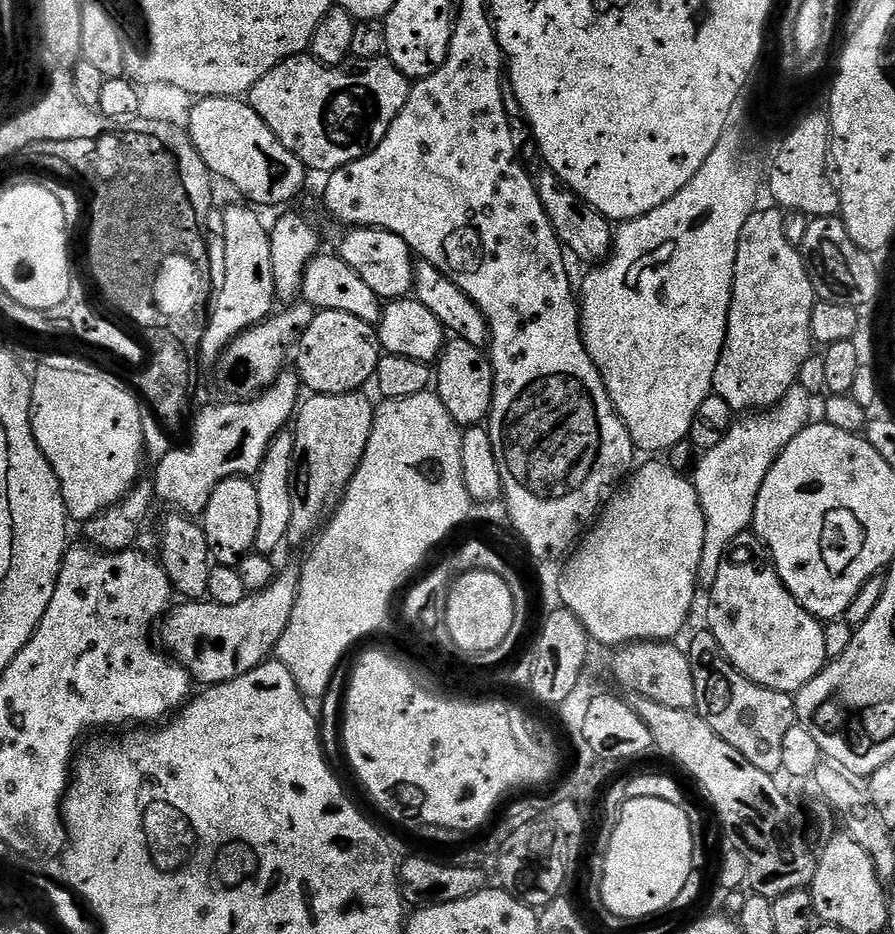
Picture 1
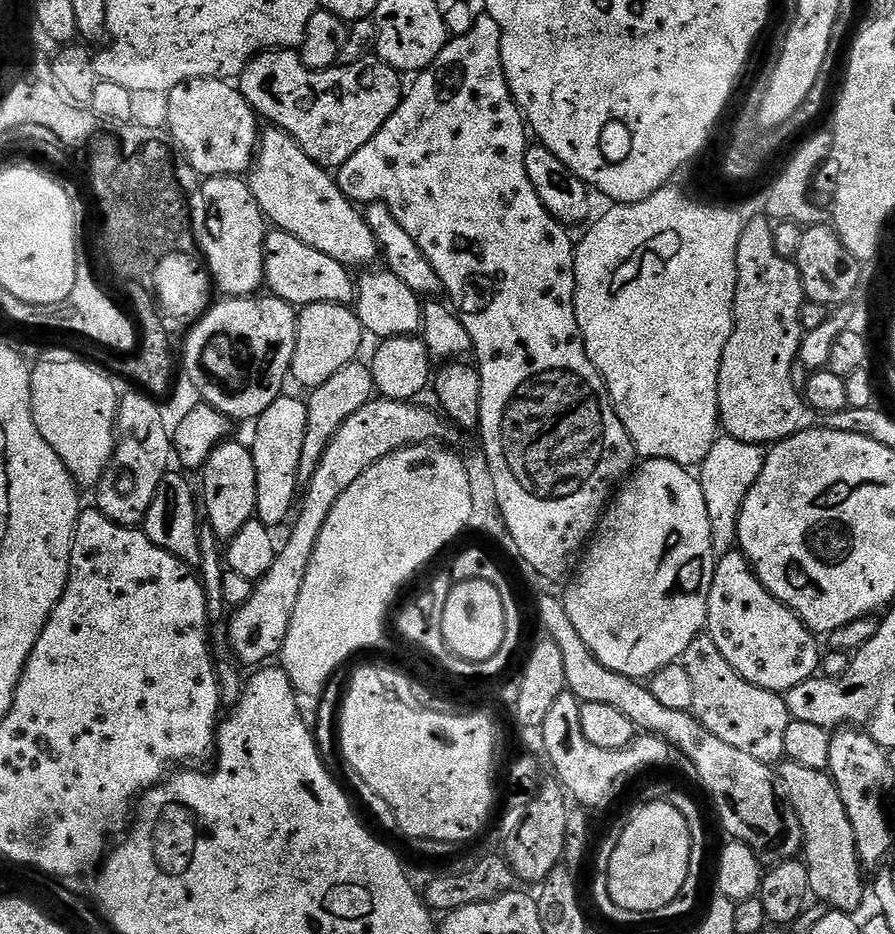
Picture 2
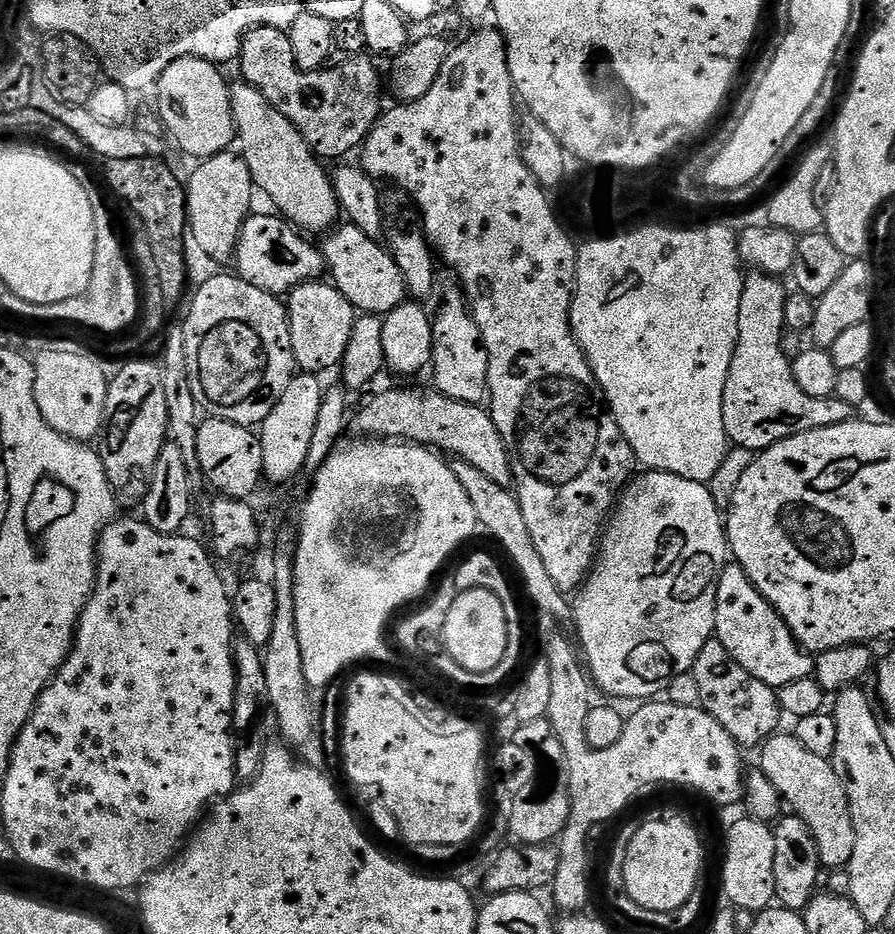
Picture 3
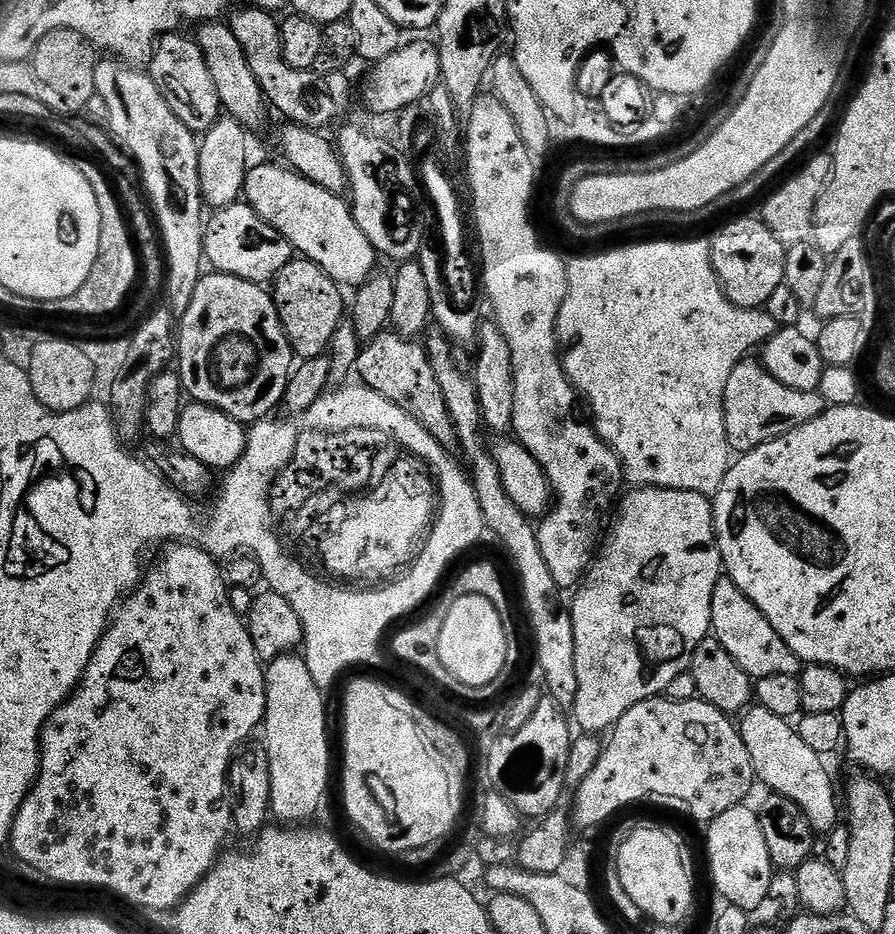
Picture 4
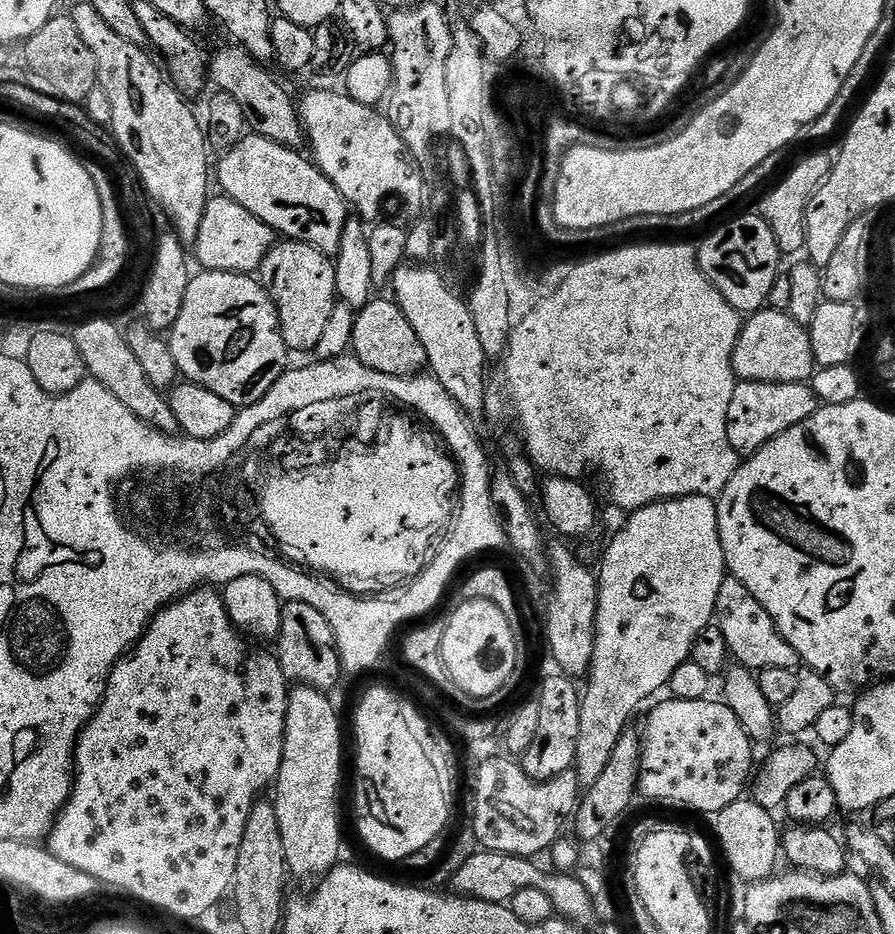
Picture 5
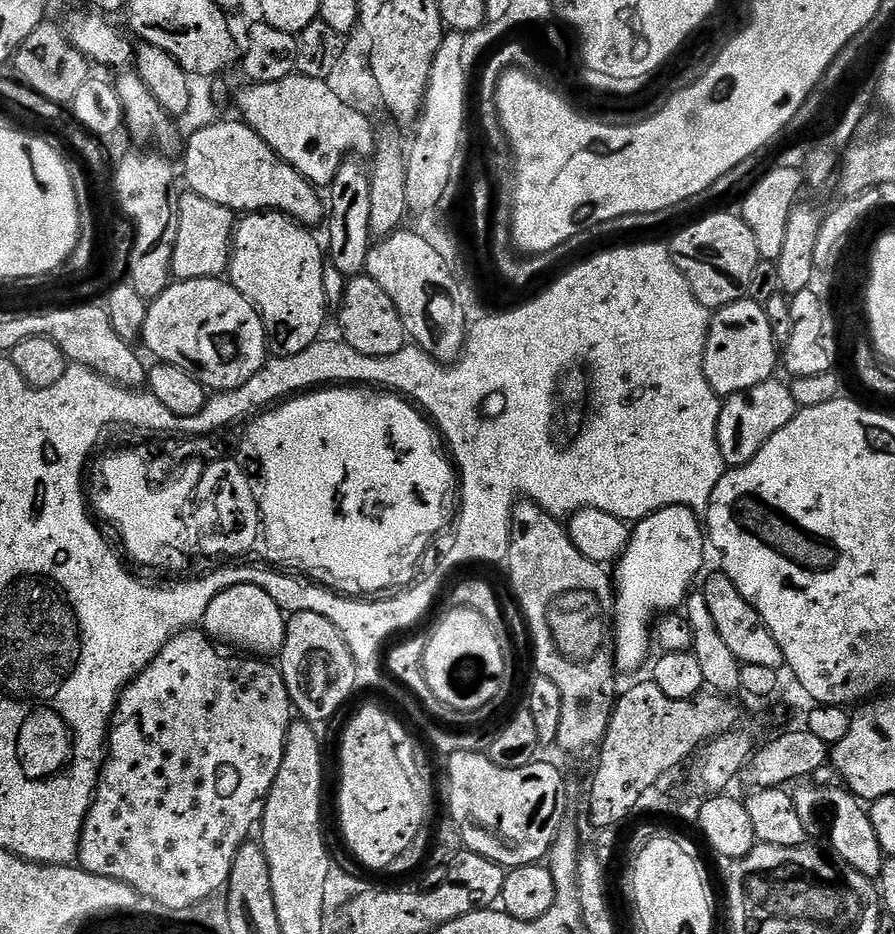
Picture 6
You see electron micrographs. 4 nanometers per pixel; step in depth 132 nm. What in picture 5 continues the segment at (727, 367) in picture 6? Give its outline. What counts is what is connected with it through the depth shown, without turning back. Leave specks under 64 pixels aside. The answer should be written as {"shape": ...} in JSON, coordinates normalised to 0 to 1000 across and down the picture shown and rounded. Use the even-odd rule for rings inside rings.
{"shape":[[[850,332],[832,343],[836,344],[832,347],[830,344],[816,378],[816,391],[823,408],[888,411],[906,404],[909,397],[907,369],[895,348],[872,332]]]}

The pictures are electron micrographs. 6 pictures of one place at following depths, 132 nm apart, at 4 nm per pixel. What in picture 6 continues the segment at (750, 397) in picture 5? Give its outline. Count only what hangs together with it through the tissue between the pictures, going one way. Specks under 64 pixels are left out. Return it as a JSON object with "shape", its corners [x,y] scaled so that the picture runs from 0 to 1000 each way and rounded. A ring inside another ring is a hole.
{"shape":[[[872,405],[857,407],[836,420],[822,420],[812,425],[804,434],[802,448],[802,478],[807,482],[810,498],[813,501],[828,501],[834,495],[838,495],[838,490],[842,490],[842,486],[847,486],[847,482],[851,482],[851,478],[856,478],[856,473],[860,473],[860,469],[865,469],[865,465],[869,465],[869,460],[878,456],[878,452],[888,448],[891,440],[884,414],[879,410],[875,411]]]}

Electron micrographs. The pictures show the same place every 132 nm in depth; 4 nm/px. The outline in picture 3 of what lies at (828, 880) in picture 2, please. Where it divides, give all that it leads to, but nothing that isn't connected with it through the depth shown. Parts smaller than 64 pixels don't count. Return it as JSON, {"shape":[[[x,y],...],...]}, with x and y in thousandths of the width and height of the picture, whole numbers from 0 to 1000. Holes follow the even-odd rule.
{"shape":[[[886,786],[859,788],[847,801],[849,806],[848,825],[869,846],[873,858],[880,861],[886,870],[903,885],[907,900],[912,903],[912,916],[922,930],[942,930],[947,924],[954,906],[954,889],[947,870],[947,855],[943,849],[943,839],[930,823],[928,813],[907,807],[896,799]]]}

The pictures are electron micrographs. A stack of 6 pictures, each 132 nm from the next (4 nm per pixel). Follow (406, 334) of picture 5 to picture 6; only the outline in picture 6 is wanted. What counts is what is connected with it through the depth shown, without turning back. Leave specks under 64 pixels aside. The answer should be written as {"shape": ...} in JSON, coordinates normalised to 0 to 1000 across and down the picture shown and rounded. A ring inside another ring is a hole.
{"shape":[[[409,293],[394,296],[387,304],[384,318],[380,321],[379,359],[383,367],[410,381],[445,379],[445,375],[454,370],[454,357],[440,323],[436,323],[436,315],[431,315],[431,310]]]}

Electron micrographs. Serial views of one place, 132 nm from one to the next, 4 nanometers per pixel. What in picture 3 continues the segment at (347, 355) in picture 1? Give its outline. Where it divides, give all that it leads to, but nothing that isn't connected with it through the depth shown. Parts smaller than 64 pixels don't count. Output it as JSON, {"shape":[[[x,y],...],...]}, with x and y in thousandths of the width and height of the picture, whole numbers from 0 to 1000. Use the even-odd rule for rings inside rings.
{"shape":[[[358,300],[334,304],[327,313],[321,314],[320,333],[331,394],[340,400],[363,400],[370,394],[379,395],[383,391],[387,370],[391,366],[391,353],[400,334],[375,309],[375,305]]]}

